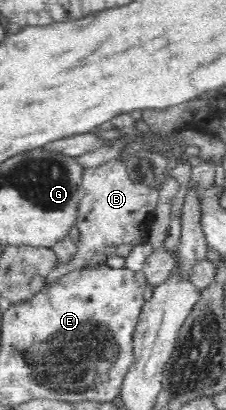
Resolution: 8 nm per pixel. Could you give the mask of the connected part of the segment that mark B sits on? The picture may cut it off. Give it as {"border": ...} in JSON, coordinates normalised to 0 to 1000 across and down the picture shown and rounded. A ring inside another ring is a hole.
{"border":[[[500,388],[425,407],[372,415],[363,451],[376,466],[372,485],[354,493],[332,544],[354,563],[341,610],[301,639],[257,641],[204,680],[208,693],[243,688],[274,671],[310,661],[354,659],[372,651],[429,651],[460,646],[496,624],[558,629],[584,610],[619,595],[659,588],[659,541],[673,517],[690,512],[704,493],[704,461],[673,454],[673,441],[593,441],[566,429],[553,400],[527,388]]]}

